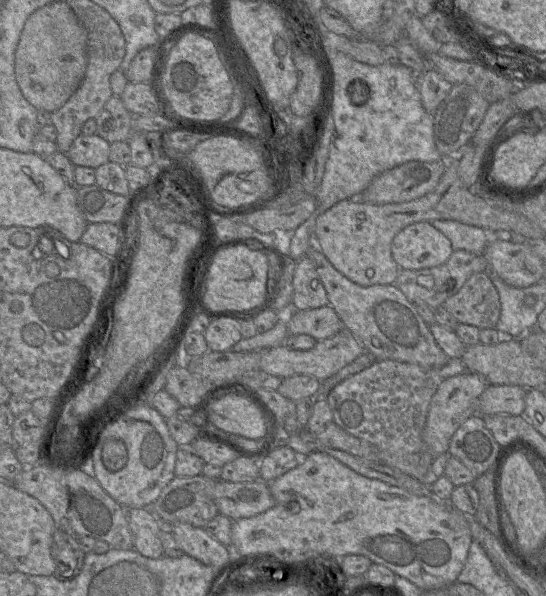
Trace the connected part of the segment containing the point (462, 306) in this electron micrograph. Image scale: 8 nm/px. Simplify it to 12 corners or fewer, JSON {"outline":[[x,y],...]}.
{"outline":[[472,274],[444,302],[459,323],[495,328],[499,293]]}

